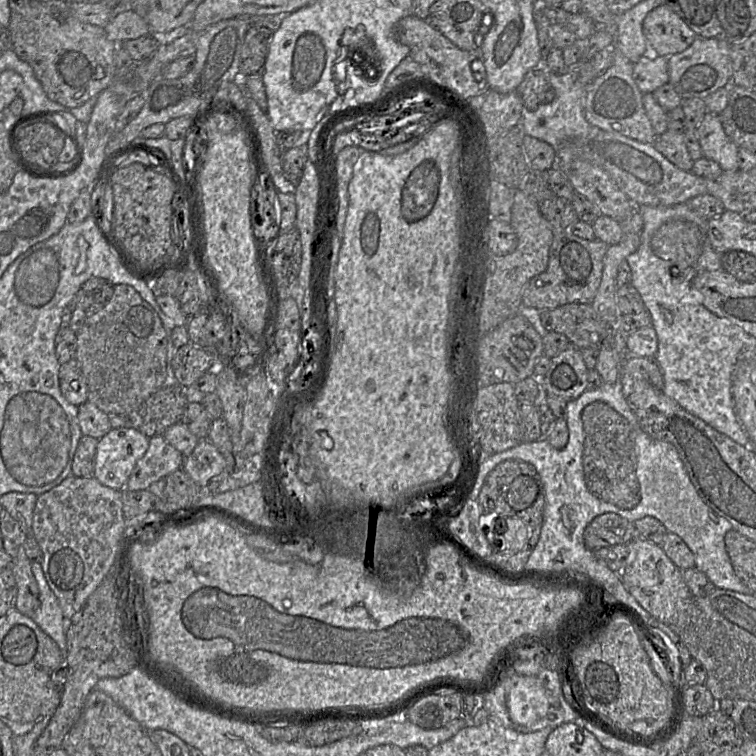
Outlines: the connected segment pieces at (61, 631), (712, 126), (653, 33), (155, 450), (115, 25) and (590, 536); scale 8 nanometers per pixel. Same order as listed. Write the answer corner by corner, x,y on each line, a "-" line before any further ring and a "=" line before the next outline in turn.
31,563
32,572
39,588
40,606
31,619
49,635
60,648
63,657
68,655
66,628
67,621
63,615
59,602
49,587
43,573
42,564
=
707,112
695,131
704,157
716,162
723,172
739,169
739,147
725,133
719,115
=
665,4
651,10
643,21
648,51
669,58
689,48
697,35
=
163,435
149,438
149,447
137,462
125,489
147,490
154,482
182,469
185,457
=
131,9
112,18
104,29
107,37
115,43
137,39
151,33
148,24
=
615,513
597,516
584,531
584,544
590,550
628,544
636,536
634,523

